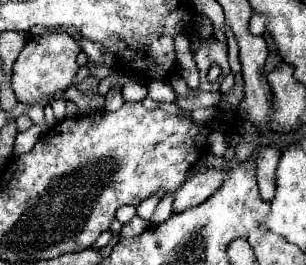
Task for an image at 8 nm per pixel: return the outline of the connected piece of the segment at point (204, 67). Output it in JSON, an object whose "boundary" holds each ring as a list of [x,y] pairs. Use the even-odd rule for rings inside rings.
{"boundary":[[[200,41],[198,47],[194,49],[194,61],[196,61],[198,71],[200,71],[200,89],[216,91],[220,87],[220,83],[210,83],[206,79],[212,63],[218,63],[222,67],[220,79],[224,79],[230,73],[230,65],[228,65],[228,57],[226,57],[226,45],[220,41]]]}

